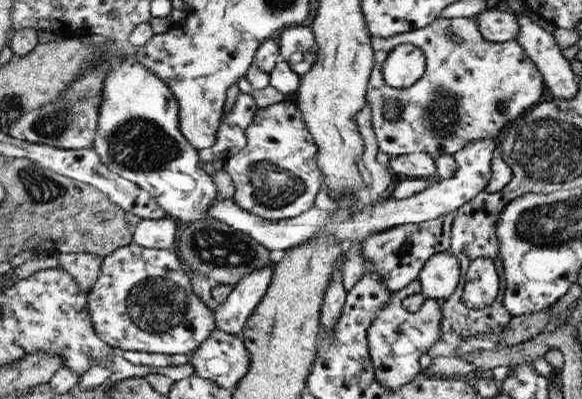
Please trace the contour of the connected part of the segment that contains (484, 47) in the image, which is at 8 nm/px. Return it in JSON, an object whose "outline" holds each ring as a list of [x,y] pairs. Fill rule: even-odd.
{"outline":[[[478,16],[471,18],[437,17],[428,27],[405,32],[399,36],[373,37],[376,64],[368,82],[367,99],[372,112],[372,126],[376,134],[378,150],[392,156],[424,152],[434,160],[445,154],[456,154],[472,140],[480,138],[499,139],[507,126],[531,109],[543,96],[547,85],[537,65],[527,56],[525,49],[515,40],[507,42],[486,41],[477,28]],[[398,44],[417,45],[425,55],[423,76],[415,84],[395,90],[384,79],[382,66]],[[388,100],[400,100],[402,111],[396,121],[385,118],[384,106]]]}

